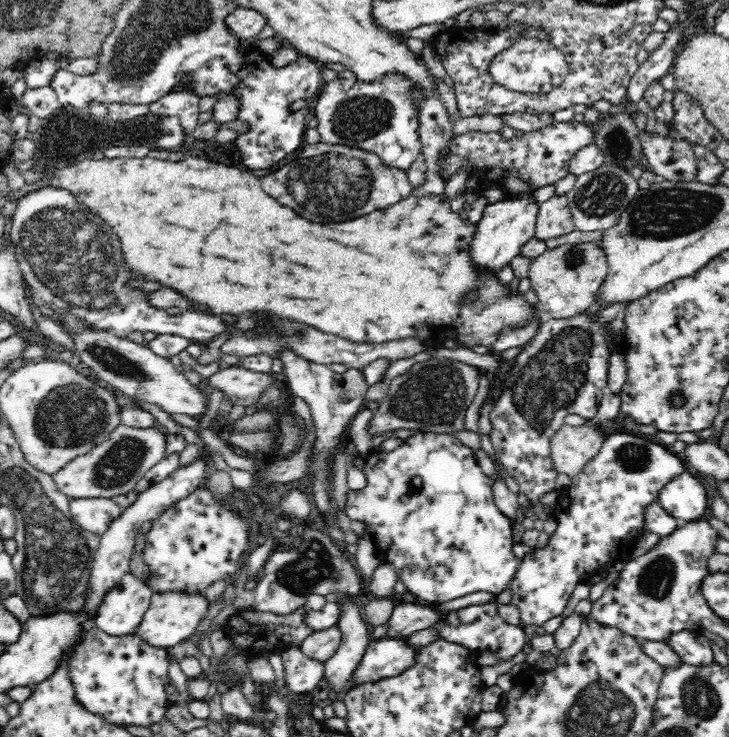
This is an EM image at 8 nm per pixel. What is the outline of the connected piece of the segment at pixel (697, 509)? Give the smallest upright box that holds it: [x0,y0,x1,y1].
[657,471,709,523]

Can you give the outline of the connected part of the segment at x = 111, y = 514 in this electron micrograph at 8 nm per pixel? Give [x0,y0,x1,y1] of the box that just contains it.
[68,498,130,533]

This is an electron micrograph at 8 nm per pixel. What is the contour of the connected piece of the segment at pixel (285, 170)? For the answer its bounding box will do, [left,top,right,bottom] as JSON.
[261,144,414,222]

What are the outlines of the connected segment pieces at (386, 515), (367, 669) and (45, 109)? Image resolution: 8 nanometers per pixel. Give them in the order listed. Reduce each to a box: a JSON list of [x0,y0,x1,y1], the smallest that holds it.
[[347,431,521,604],[348,639,415,689],[14,85,61,120]]

